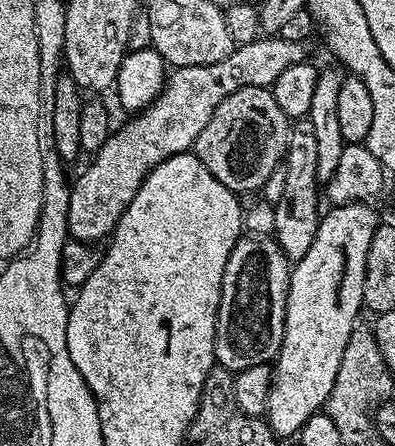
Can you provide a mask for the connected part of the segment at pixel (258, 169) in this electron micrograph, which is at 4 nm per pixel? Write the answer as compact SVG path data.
M241 87L232 97L224 97L224 101L216 105L208 125L204 125L200 137L196 137L192 153L229 191L258 193L272 171L283 162L290 125L291 120L277 105L271 88Z

